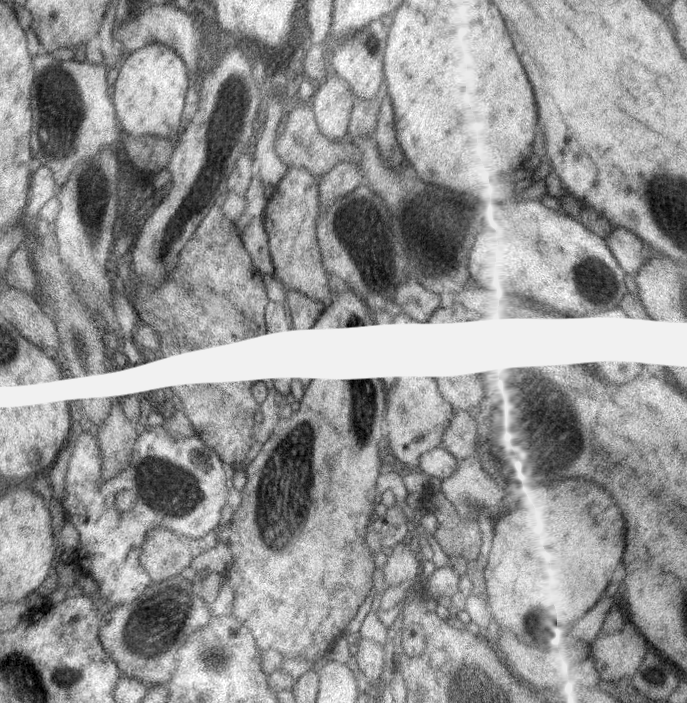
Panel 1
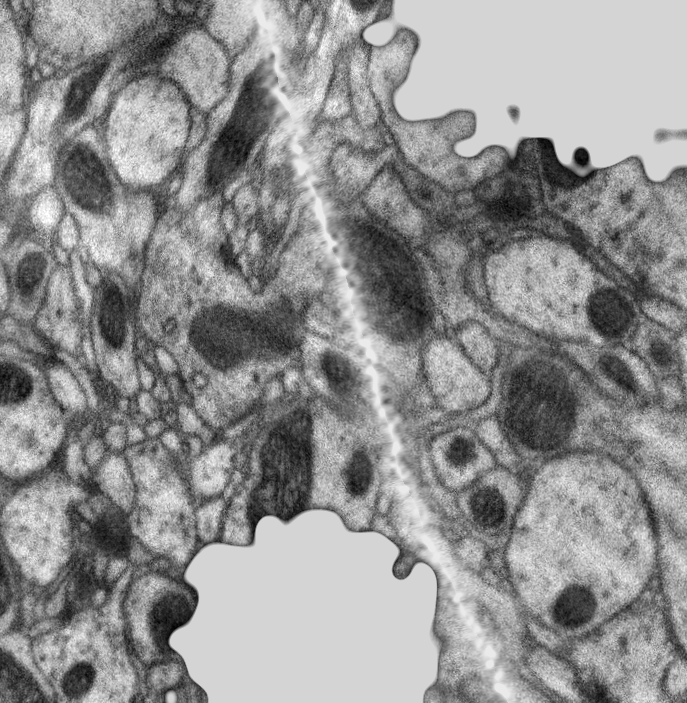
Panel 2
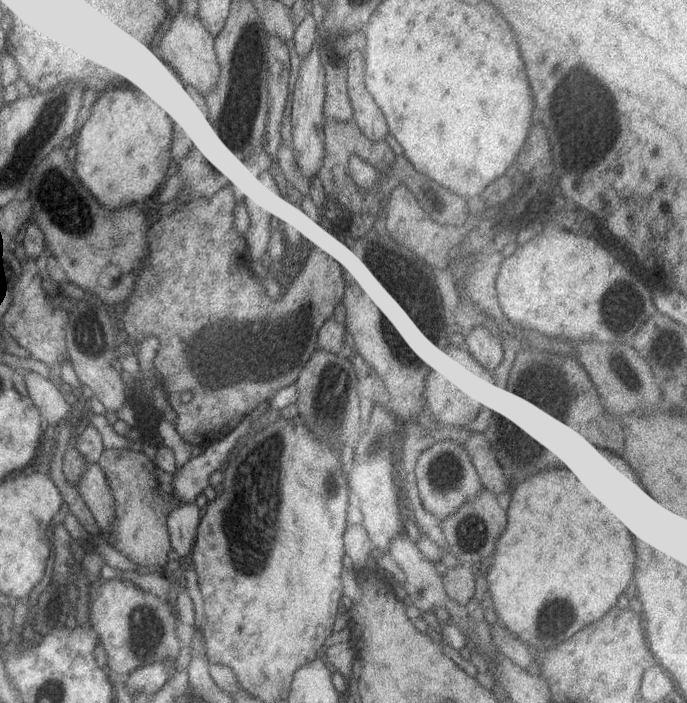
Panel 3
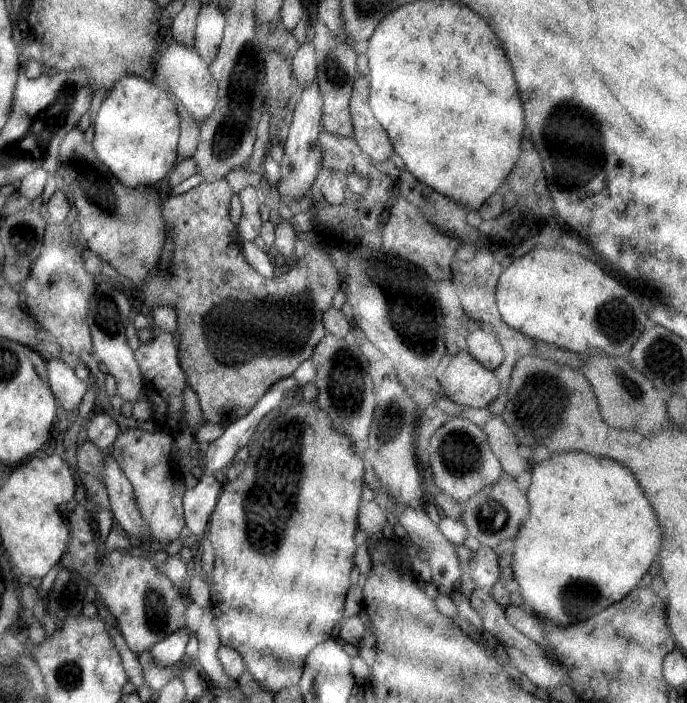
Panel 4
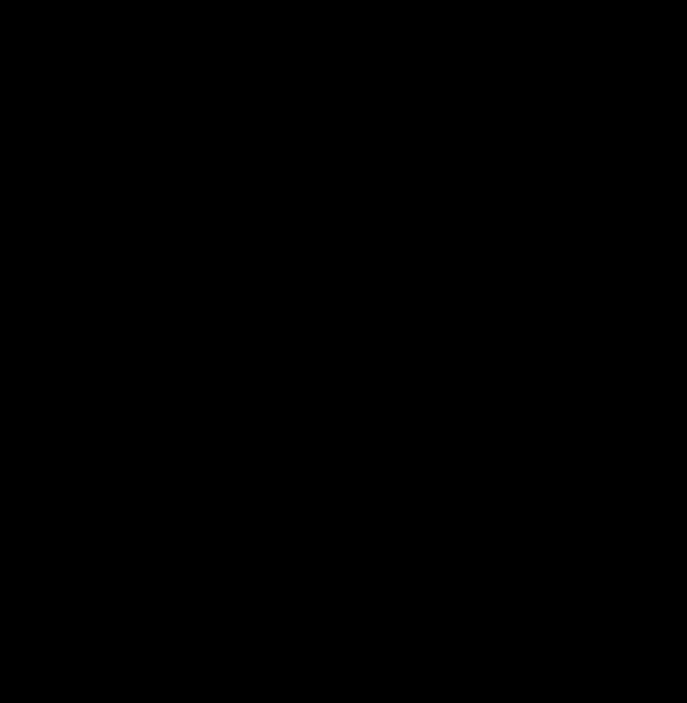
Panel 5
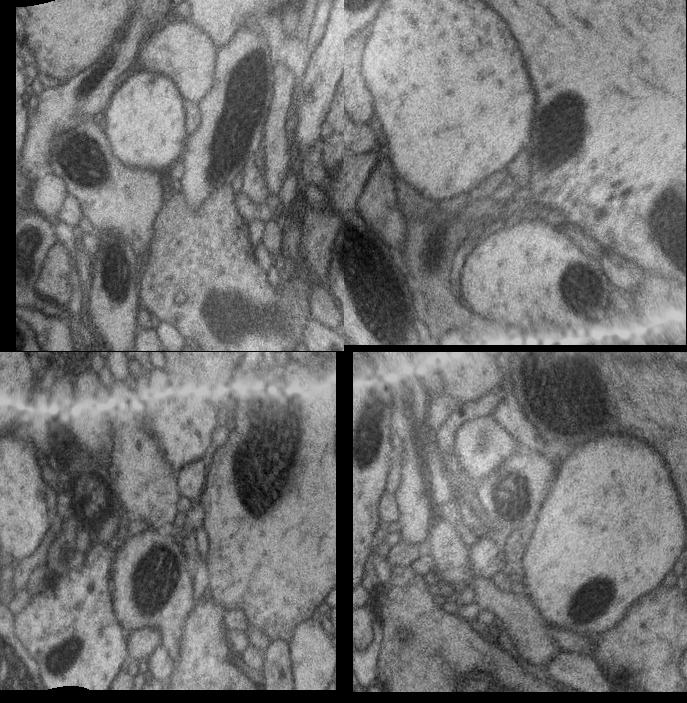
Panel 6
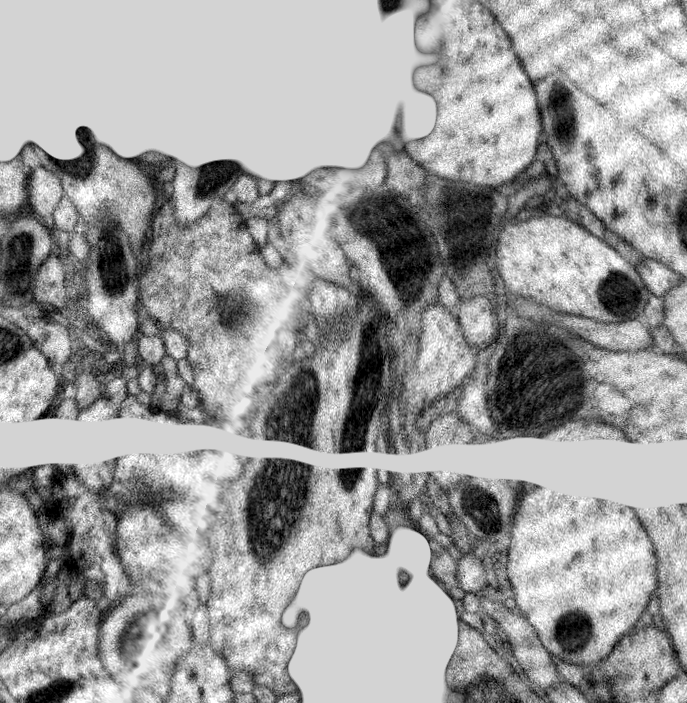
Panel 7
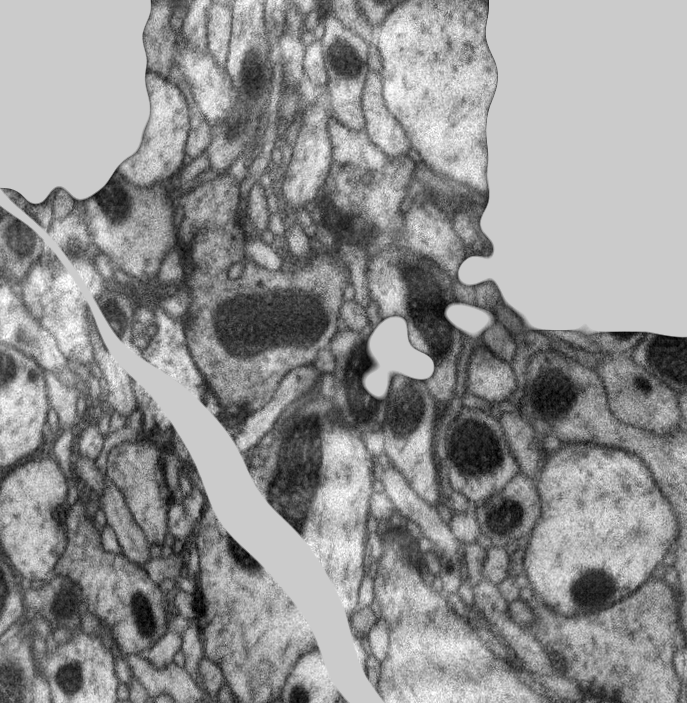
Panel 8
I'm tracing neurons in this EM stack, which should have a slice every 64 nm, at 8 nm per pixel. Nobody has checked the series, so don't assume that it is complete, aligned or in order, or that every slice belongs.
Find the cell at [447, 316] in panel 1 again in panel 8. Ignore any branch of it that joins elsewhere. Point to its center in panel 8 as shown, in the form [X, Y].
[500, 343]

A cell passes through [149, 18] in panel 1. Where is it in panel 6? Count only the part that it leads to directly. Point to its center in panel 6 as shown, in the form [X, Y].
[175, 47]

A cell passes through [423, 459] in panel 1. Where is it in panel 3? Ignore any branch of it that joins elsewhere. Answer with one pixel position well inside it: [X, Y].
[447, 480]

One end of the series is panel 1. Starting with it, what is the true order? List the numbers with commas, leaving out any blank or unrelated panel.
1, 7, 6, 2, 3, 4, 8

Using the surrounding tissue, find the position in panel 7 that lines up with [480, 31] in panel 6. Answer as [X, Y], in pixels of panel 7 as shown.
[477, 32]

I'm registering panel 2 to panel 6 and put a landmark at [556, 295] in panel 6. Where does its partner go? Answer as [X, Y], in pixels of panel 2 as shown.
[582, 312]

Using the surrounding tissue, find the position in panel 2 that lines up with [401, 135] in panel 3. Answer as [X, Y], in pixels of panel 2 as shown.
[395, 127]

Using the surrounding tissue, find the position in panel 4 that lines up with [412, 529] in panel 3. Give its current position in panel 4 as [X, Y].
[428, 507]

